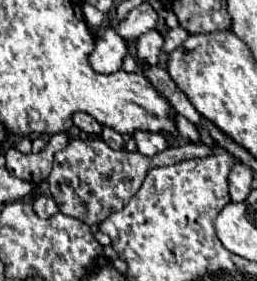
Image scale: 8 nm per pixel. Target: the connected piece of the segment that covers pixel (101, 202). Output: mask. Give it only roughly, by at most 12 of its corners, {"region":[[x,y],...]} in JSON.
{"region":[[77,139],[47,183],[61,213],[105,221],[149,169],[205,157],[187,143],[155,157]]}

